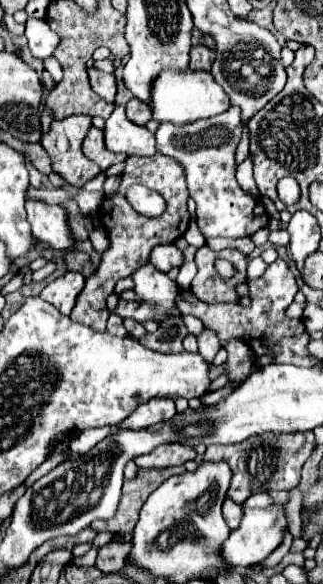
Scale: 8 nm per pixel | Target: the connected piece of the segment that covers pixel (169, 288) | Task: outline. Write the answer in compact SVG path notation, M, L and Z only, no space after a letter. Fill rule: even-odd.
M145 263L139 269L135 269L131 277L139 301L121 299L113 313L117 313L119 317L133 317L139 323L147 319L157 323L169 319L171 311L177 309L175 305L175 299L179 295L177 281L169 279L167 273L157 271L151 263Z

